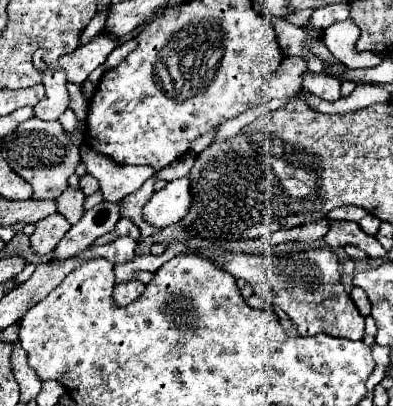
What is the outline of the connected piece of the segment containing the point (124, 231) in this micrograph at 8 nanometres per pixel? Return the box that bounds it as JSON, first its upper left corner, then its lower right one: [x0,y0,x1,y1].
[93,218,139,246]

